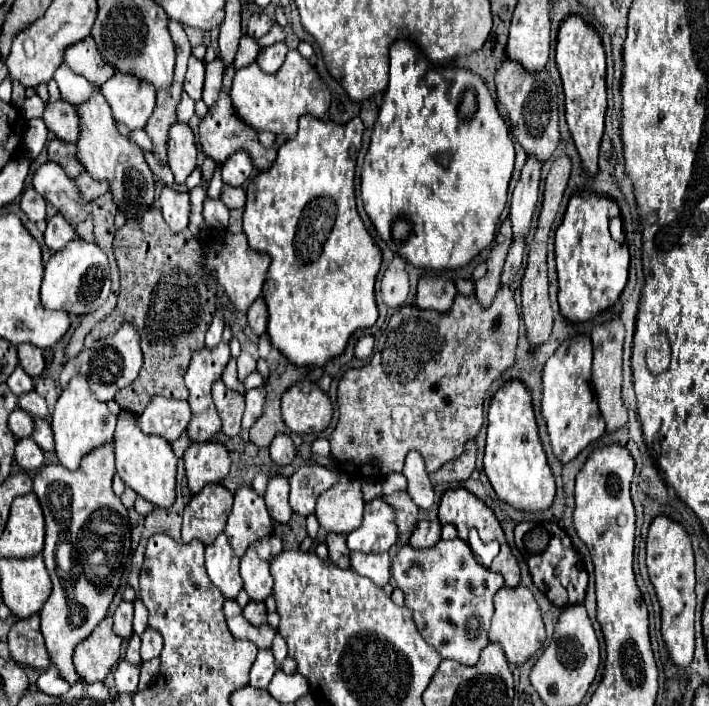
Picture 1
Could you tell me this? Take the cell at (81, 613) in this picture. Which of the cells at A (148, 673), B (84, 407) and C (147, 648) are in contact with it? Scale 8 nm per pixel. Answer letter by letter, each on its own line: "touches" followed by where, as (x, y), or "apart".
A: apart
B: touches (82, 457)
C: apart

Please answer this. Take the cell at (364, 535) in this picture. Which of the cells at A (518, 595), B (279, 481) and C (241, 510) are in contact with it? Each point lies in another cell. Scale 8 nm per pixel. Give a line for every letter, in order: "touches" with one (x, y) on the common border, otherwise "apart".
A: apart
B: apart
C: apart

